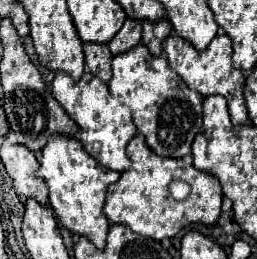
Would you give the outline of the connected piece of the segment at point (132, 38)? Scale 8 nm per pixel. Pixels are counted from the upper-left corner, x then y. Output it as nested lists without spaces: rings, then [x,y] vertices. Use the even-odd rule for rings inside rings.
[[[128,18],[128,20],[124,22],[124,26],[120,28],[120,32],[108,42],[108,48],[110,48],[110,52],[116,56],[116,54],[126,52],[126,50],[130,50],[132,46],[136,46],[136,44],[140,42],[140,38],[142,38],[142,22]]]

